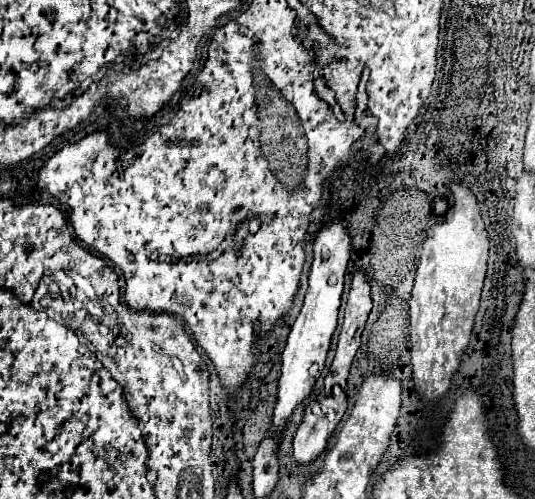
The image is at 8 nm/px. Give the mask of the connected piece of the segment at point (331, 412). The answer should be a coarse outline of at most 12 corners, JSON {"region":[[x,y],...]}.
{"region":[[341,388],[305,408],[293,438],[297,464],[309,464],[347,410]]}

